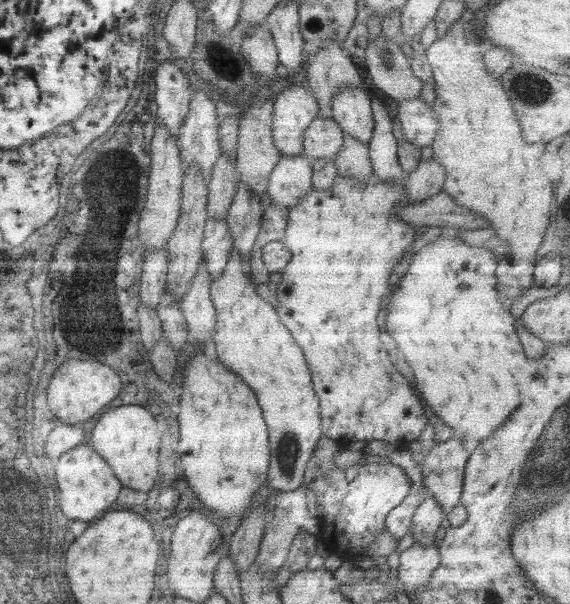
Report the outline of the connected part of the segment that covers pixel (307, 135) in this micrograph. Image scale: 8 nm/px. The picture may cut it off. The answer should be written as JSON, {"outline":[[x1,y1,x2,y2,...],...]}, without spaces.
{"outline":[[314,117,302,134,302,155,311,161,315,159,334,160,342,147,342,132,330,118]]}

